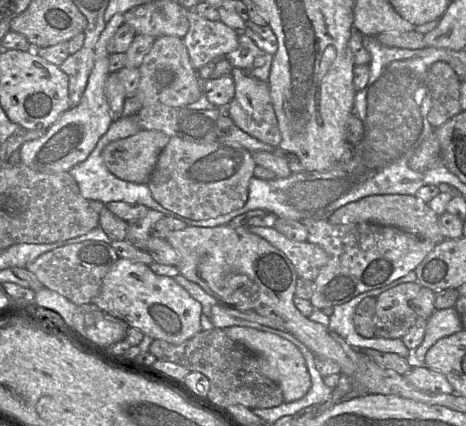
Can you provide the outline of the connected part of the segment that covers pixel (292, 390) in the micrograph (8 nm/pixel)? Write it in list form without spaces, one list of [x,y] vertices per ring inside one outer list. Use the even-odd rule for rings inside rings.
[[[237,325],[223,329],[228,337],[257,356],[261,373],[280,386],[284,402],[299,400],[308,393],[311,388],[311,377],[302,353],[293,343],[276,334],[246,326]]]

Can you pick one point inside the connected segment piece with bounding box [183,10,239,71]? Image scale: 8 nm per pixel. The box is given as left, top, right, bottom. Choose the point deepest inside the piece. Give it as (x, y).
(206, 40)

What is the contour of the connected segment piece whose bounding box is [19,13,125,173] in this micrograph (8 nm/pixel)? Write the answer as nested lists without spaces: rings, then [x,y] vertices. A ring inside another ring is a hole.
[[[121,13],[115,14],[106,23],[96,44],[94,66],[79,104],[65,111],[43,136],[25,142],[20,147],[20,161],[26,166],[45,173],[69,172],[72,167],[87,159],[99,139],[107,132],[112,123],[110,107],[105,96],[105,83],[110,74],[108,45],[124,23],[124,14]]]

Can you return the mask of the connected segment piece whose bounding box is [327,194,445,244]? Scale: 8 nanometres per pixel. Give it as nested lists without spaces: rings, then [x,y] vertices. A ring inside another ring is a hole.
[[[388,194],[367,196],[340,207],[330,215],[327,220],[335,225],[369,222],[384,226],[392,226],[414,234],[422,239],[429,240],[435,244],[439,244],[445,240],[439,222],[439,216],[426,202],[414,195]]]

